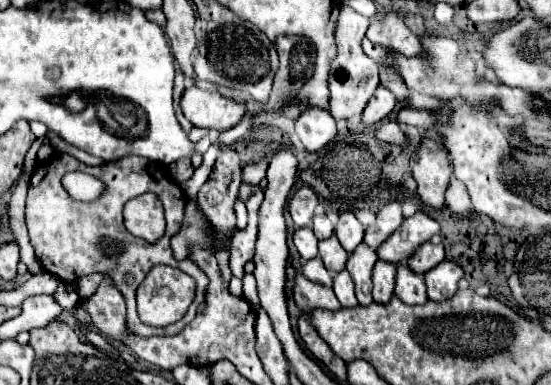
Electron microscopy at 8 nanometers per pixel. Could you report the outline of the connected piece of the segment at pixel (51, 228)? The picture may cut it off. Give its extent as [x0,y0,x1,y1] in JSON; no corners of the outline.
[26,154,208,338]

